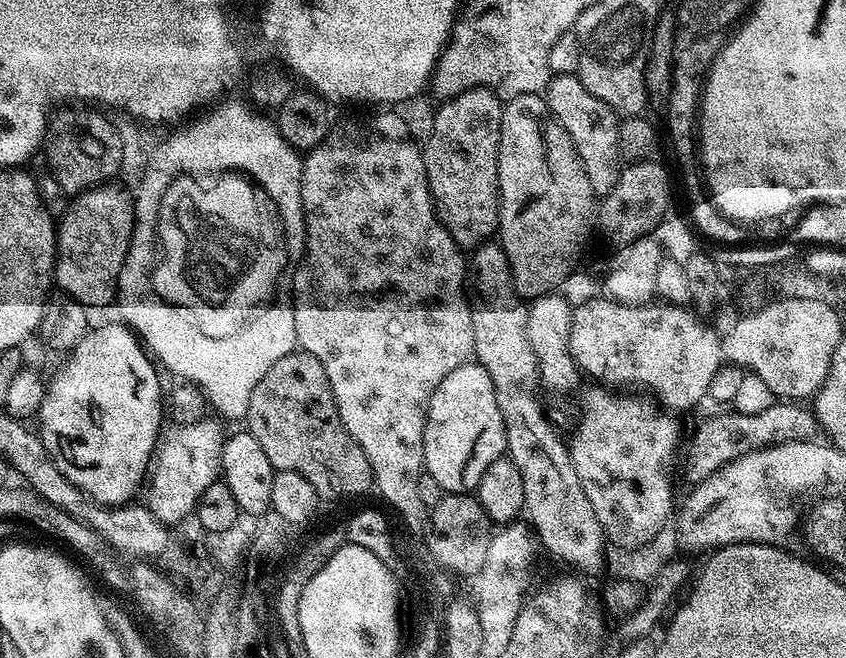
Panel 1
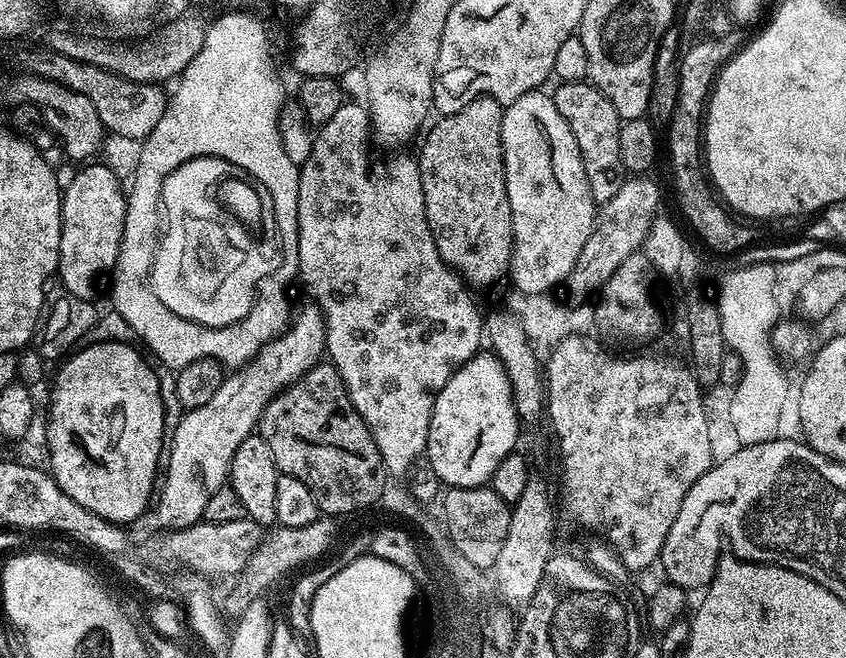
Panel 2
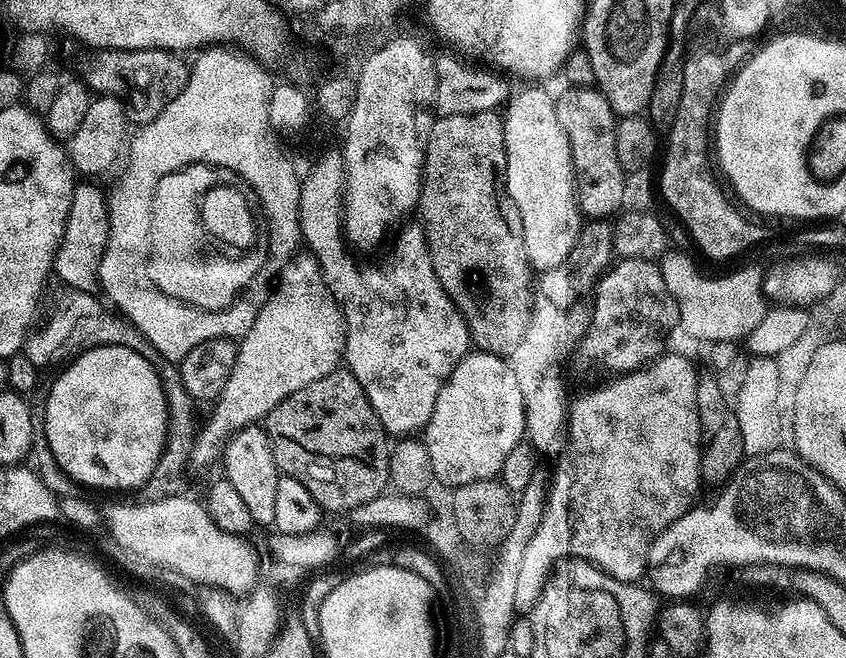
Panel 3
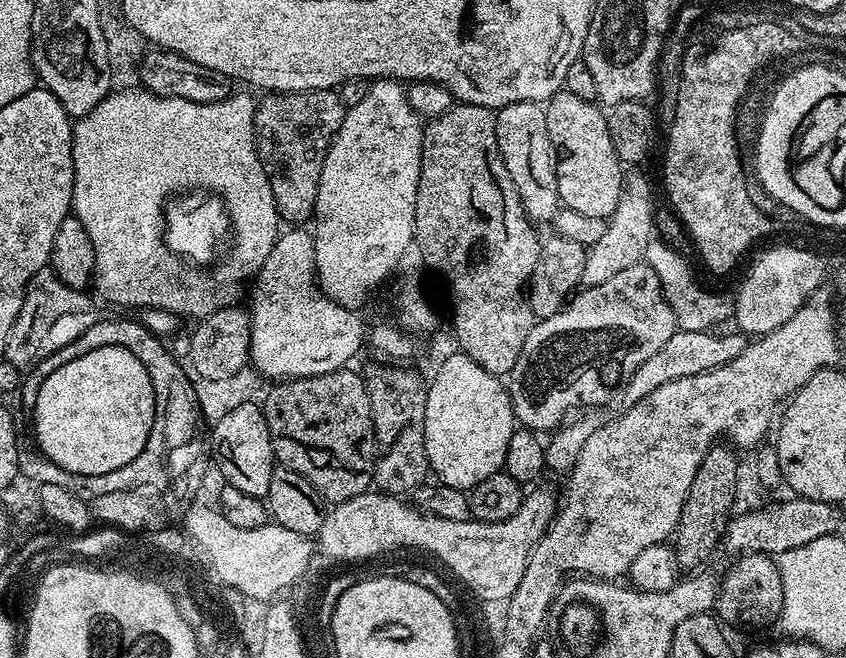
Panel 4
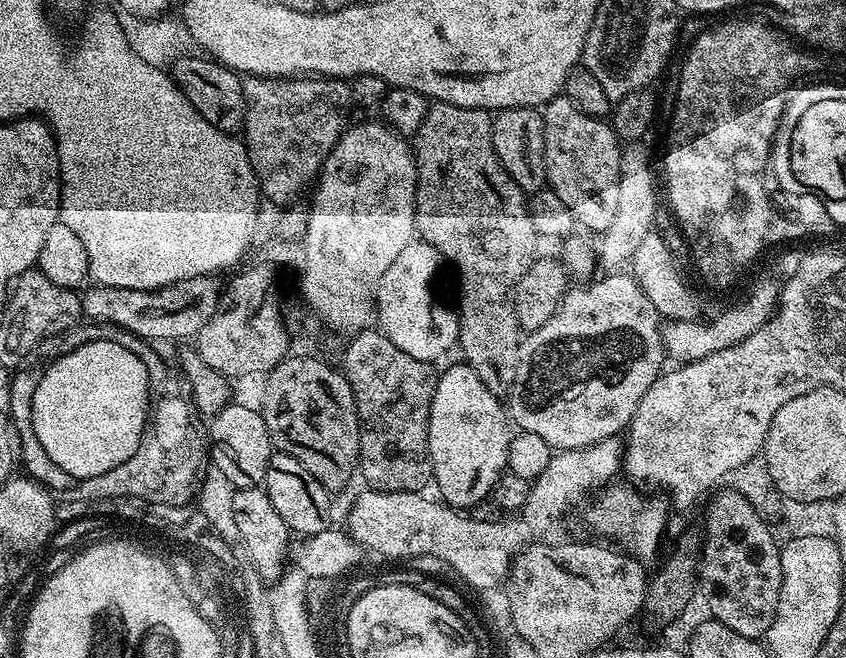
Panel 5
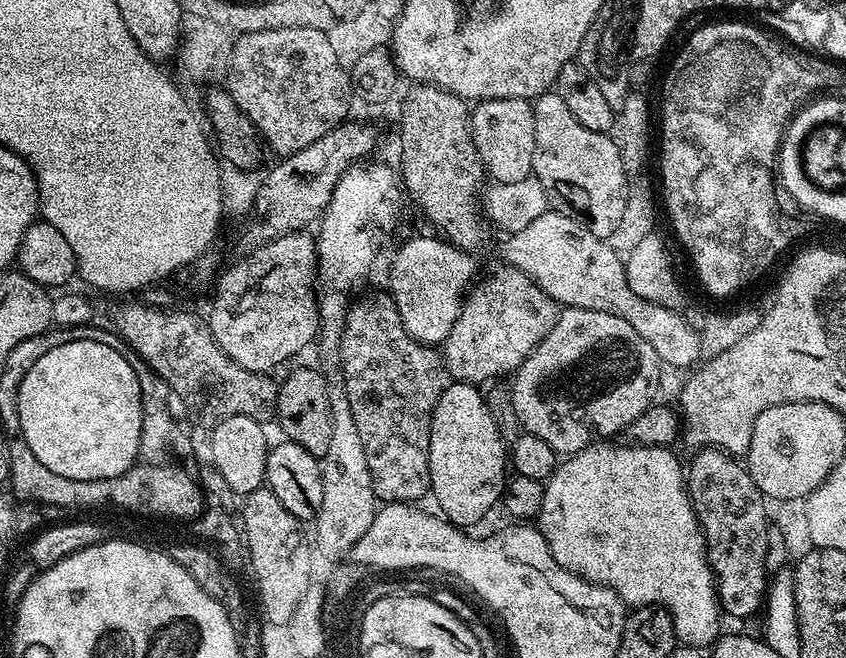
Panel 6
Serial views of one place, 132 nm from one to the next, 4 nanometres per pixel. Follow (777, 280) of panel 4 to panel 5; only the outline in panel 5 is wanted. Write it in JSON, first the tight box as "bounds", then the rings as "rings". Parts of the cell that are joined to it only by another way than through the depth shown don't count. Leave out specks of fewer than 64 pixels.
{"bounds":[661,278,779,363],"rings":[[[770,278],[758,279],[750,296],[738,304],[729,305],[726,312],[715,315],[713,322],[708,326],[689,323],[685,320],[667,321],[661,327],[665,353],[671,359],[672,357],[676,359],[677,363],[692,363],[744,341],[750,334],[756,333],[770,321],[779,303],[779,289],[779,283],[776,284]]]}

